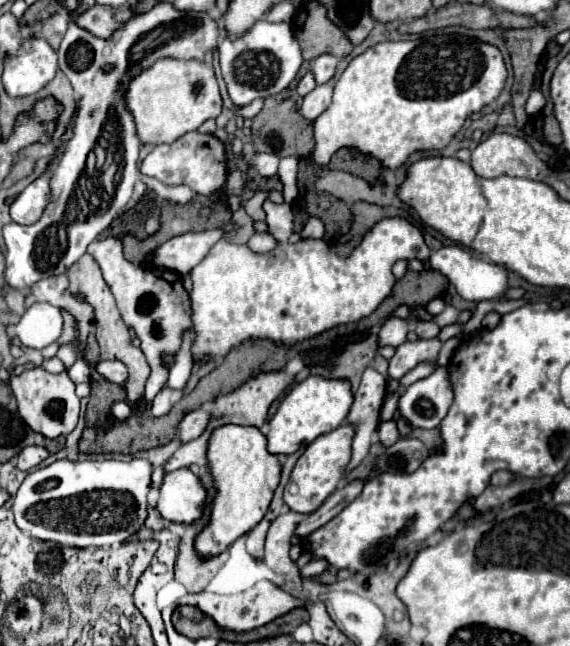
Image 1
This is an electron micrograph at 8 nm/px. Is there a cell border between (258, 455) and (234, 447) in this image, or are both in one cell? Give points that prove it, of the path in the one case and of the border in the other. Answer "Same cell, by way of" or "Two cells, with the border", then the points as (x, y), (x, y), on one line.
Same cell, by way of (249, 456)

